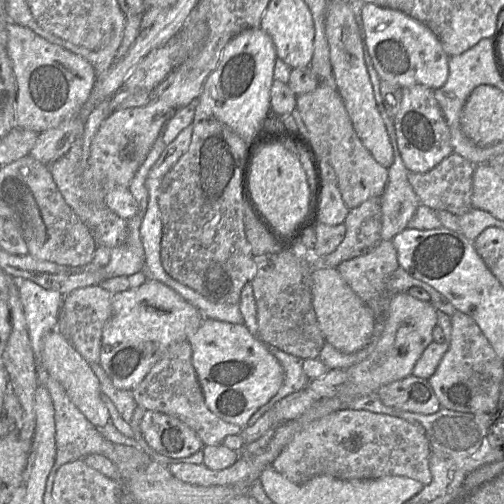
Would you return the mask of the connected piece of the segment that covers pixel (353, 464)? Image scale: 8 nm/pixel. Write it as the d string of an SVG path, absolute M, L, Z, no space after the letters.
M348 408L328 414L297 432L271 465L295 483L319 475L342 479L405 476L423 485L432 480L428 441L415 425L399 417Z

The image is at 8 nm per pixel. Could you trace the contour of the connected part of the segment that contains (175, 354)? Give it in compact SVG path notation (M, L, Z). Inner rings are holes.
M187 340L173 342L133 389L137 406L175 416L192 428L204 446L218 445L228 435L238 435L243 427L226 422L206 405L192 364L192 348Z

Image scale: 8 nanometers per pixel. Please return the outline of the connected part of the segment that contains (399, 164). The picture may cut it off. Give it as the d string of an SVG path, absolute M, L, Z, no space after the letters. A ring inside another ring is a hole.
M396 139L394 160L388 170L388 182L381 194L381 239L392 240L415 214L420 201L408 181L408 170L400 155Z

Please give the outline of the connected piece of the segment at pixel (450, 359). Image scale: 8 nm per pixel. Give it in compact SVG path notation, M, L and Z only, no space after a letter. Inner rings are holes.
M456 310L451 315L451 324L452 331L449 348L434 374L427 380L438 398L440 406L443 408L467 413L493 412L498 405L503 381L503 359L496 354L472 317Z

